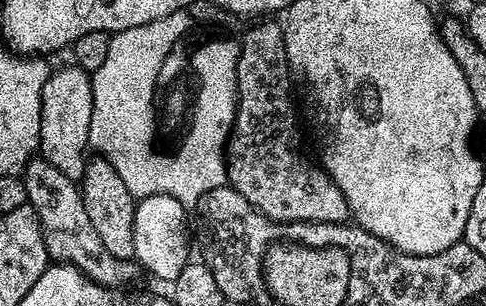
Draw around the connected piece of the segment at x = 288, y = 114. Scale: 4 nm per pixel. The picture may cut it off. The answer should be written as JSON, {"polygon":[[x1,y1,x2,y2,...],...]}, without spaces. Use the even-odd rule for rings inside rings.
{"polygon":[[265,19,262,25,249,29,245,37,240,38,241,58,237,64,237,118,233,121,233,131,227,142,227,181,243,199,260,211,270,221,326,221,327,223,345,223,350,220,349,204,343,191,335,187,329,174,305,154,305,145,301,142,301,125,297,122,297,105,293,102,293,81,285,70,289,69,289,60,285,50,285,35,280,24,273,19]]}

